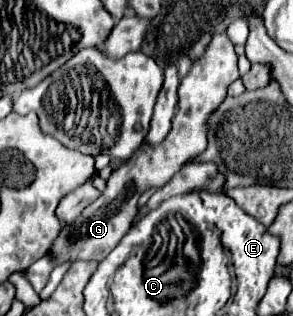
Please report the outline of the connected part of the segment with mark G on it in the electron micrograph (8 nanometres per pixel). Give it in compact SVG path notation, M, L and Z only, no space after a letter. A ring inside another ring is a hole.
M225 33L213 35L205 55L193 63L191 71L179 85L179 111L173 117L173 127L165 141L155 147L141 145L129 161L125 161L119 169L111 173L107 189L101 193L101 197L89 209L85 209L83 215L79 215L73 223L61 229L59 237L51 247L57 265L61 265L63 261L79 259L103 261L107 253L111 253L111 249L131 227L131 221L137 215L137 199L141 197L141 193L149 187L163 187L189 159L203 153L203 149L207 147L209 113L213 113L219 107L219 103L227 95L227 87L235 79L239 79L235 45Z

